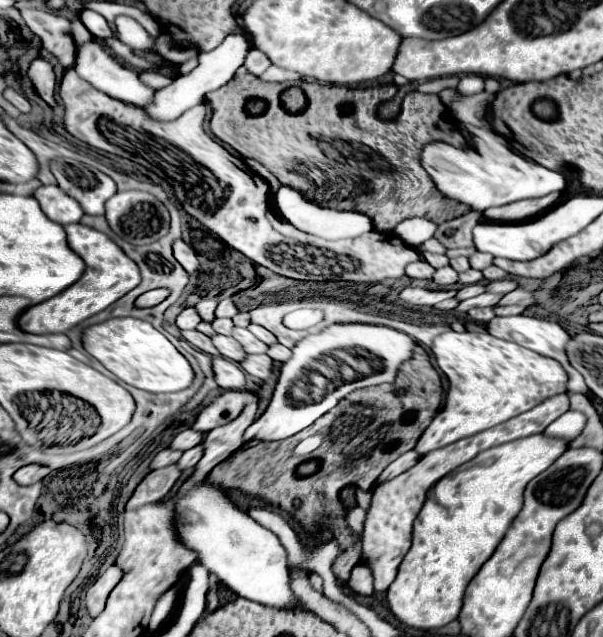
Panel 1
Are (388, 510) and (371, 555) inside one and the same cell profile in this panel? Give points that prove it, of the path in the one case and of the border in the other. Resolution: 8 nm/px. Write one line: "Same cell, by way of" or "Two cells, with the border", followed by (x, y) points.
Same cell, by way of (382, 528)

